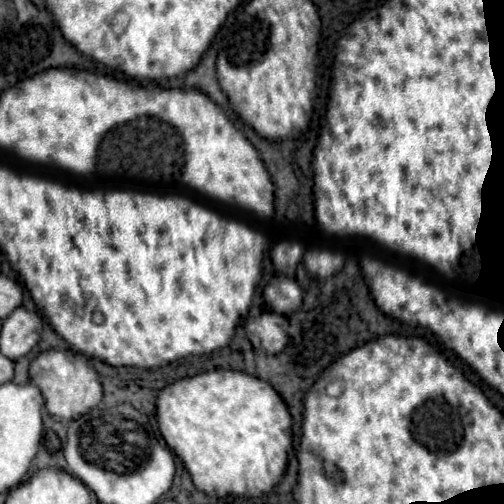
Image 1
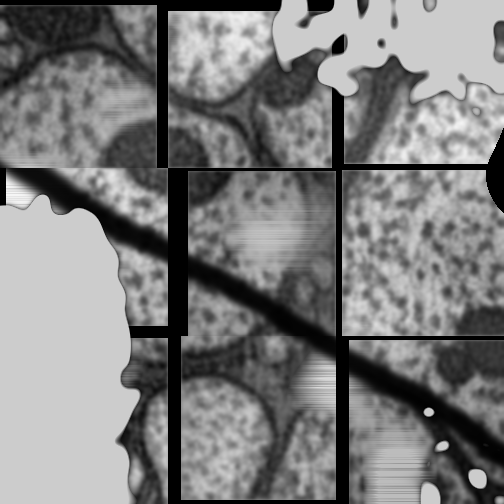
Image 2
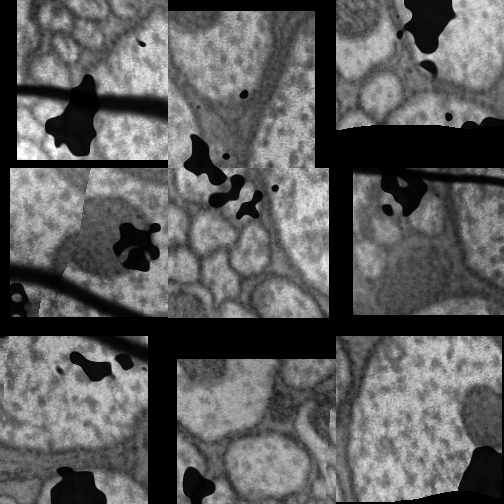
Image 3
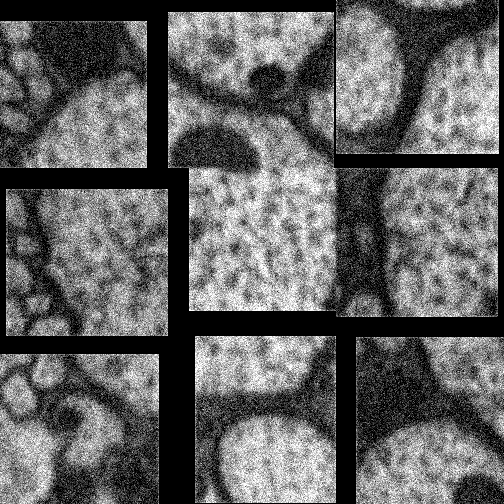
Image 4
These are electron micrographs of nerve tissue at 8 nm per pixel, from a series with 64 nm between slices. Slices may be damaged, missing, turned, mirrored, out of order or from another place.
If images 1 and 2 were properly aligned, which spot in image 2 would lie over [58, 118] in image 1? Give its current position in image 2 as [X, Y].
[87, 97]

